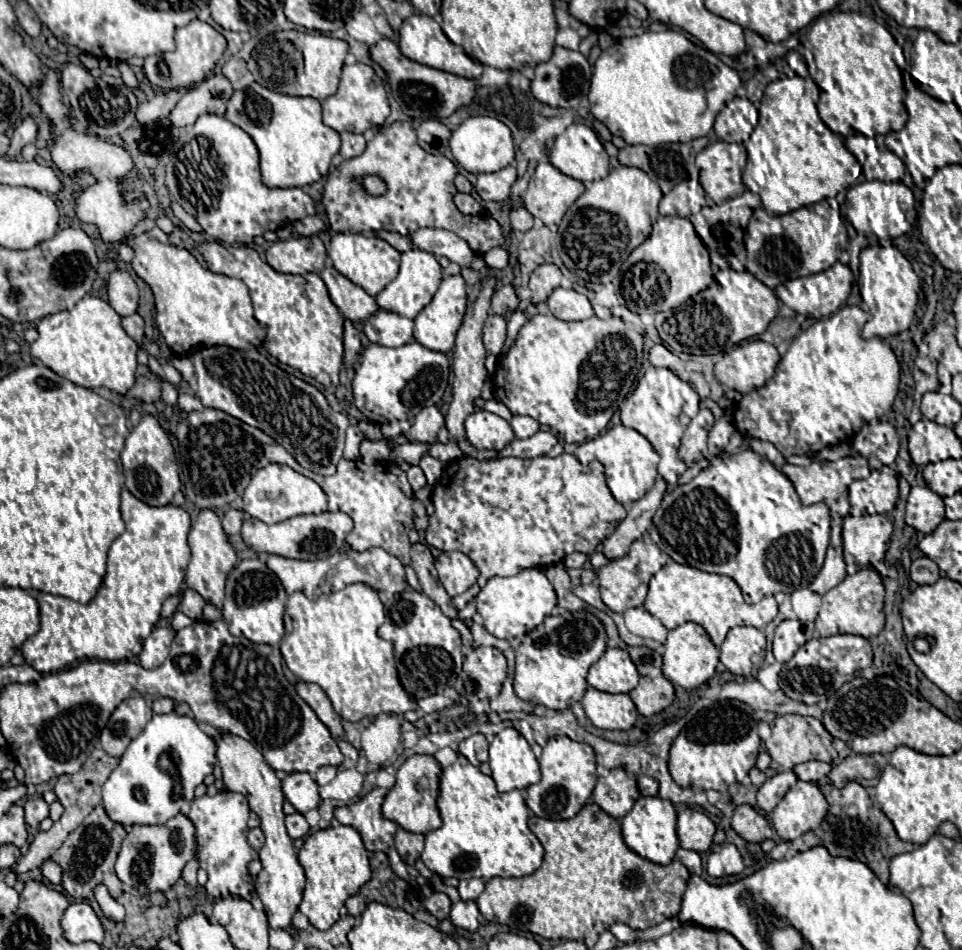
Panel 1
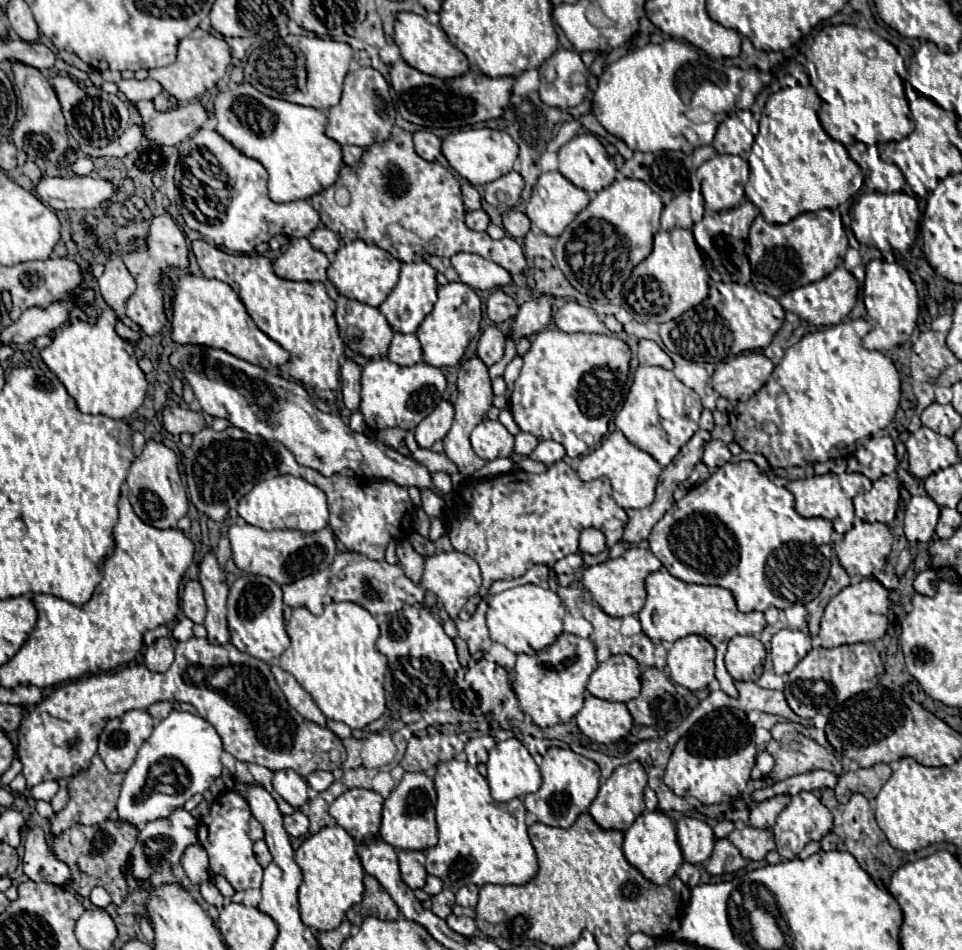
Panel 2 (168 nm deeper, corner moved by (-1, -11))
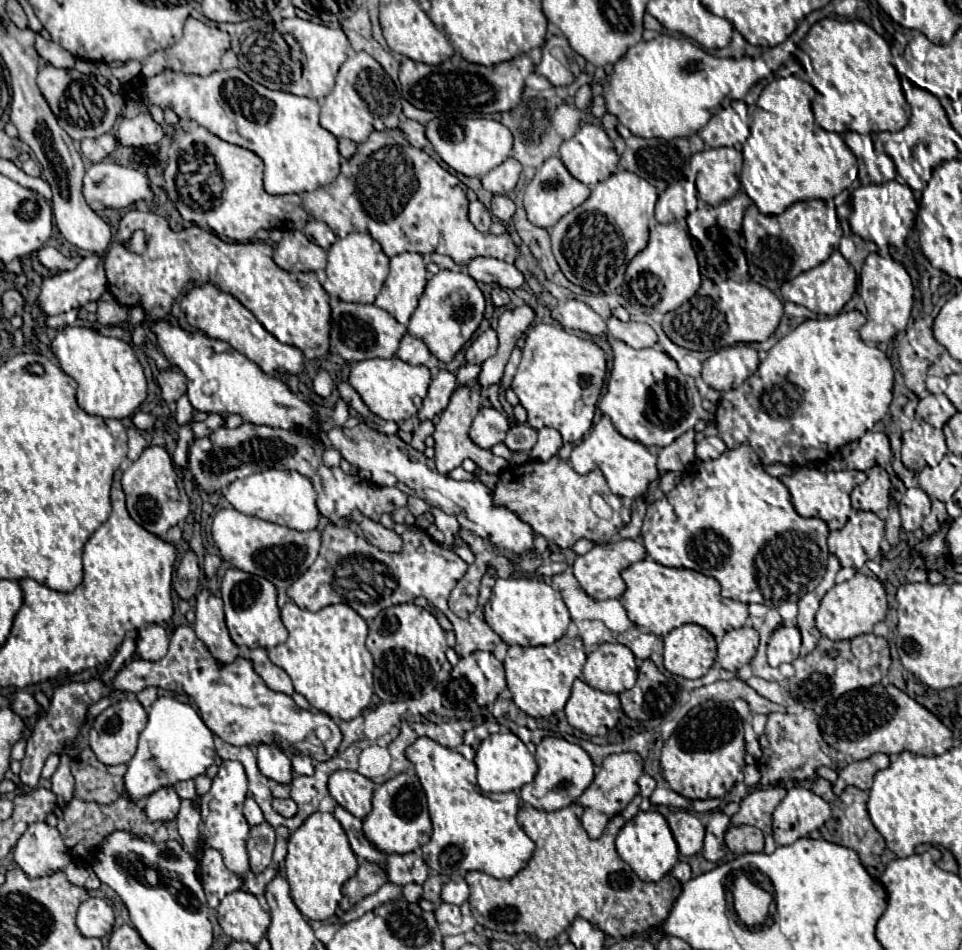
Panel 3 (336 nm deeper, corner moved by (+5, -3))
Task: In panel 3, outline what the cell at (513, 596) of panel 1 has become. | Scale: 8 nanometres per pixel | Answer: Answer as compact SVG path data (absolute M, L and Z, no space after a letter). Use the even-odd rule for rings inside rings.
M497 578L491 600L485 606L485 622L507 644L541 646L541 644L553 644L555 640L563 638L571 618L569 618L569 610L565 606L561 594L557 590L553 590L549 584L545 584L543 580L535 580L535 578L503 580L503 578Z

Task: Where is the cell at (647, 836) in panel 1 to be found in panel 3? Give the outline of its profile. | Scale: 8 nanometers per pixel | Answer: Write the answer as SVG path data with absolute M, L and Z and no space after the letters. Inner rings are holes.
M655 810L639 812L633 820L629 820L621 828L621 832L617 836L617 852L635 870L635 874L643 882L657 882L657 880L661 880L679 862L679 850L677 850L673 834L669 830L669 824Z

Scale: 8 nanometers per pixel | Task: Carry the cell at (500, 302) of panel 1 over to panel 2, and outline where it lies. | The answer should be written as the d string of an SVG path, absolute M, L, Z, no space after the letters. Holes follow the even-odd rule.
M495 290L487 300L487 316L495 324L507 322L513 316L517 316L517 304L503 290Z

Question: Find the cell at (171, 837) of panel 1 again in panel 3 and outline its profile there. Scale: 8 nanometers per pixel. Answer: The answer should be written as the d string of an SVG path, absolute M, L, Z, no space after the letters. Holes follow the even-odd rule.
M159 788L159 792L153 792L145 800L147 818L151 822L155 822L155 820L169 822L169 820L173 820L177 816L179 802L181 802L181 798L177 796L177 792L173 788Z

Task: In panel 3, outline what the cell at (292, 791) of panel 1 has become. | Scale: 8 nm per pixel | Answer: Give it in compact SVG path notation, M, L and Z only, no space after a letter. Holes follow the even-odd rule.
M257 744L257 766L275 782L289 784L293 778L291 758L277 744Z

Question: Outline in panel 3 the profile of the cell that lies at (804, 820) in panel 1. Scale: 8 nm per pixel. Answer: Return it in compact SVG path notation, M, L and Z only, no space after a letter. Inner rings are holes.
M793 786L773 812L773 838L779 846L819 830L831 818L831 806L807 788Z

